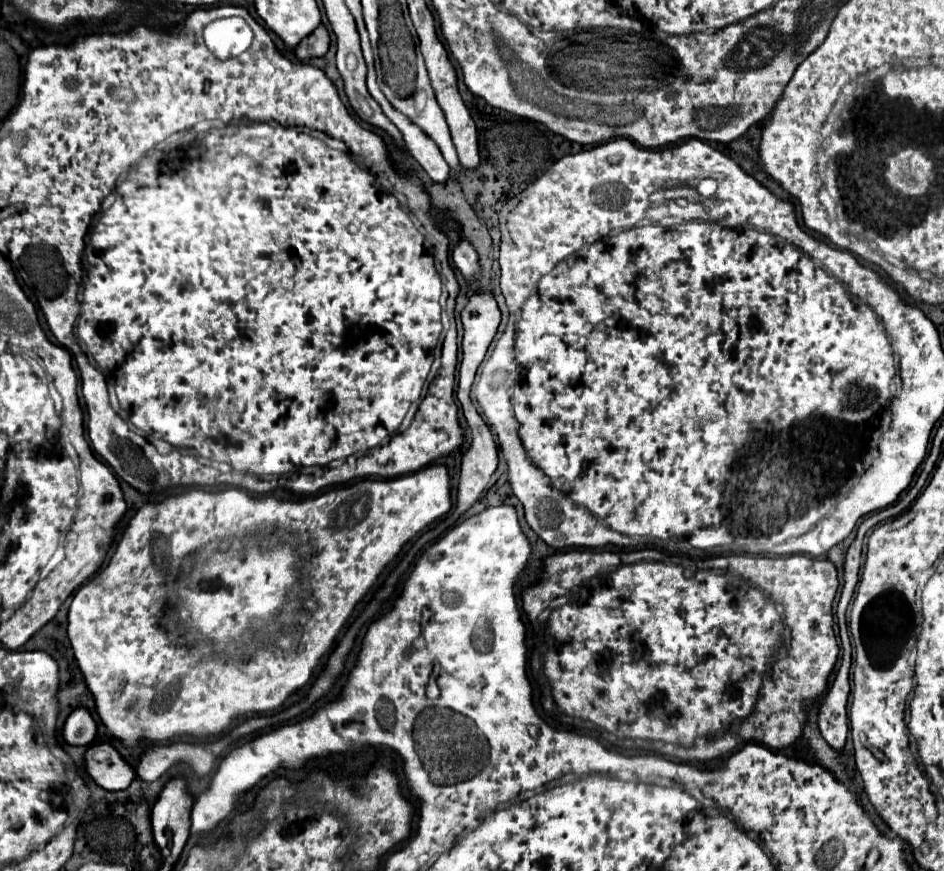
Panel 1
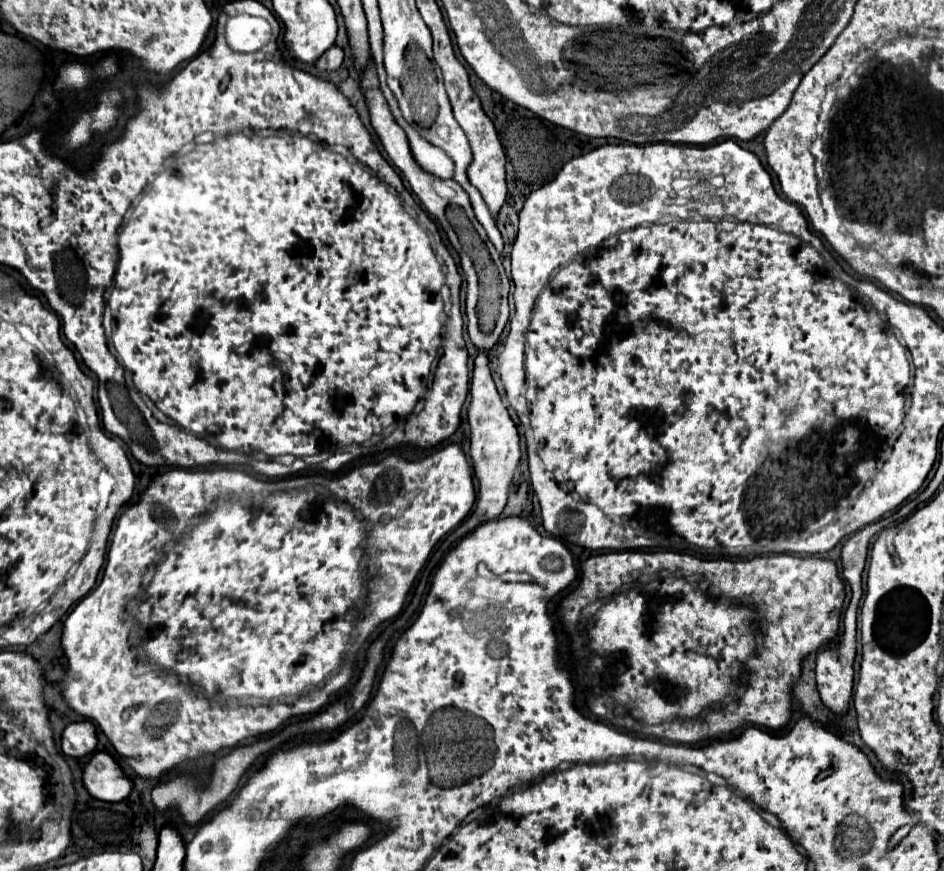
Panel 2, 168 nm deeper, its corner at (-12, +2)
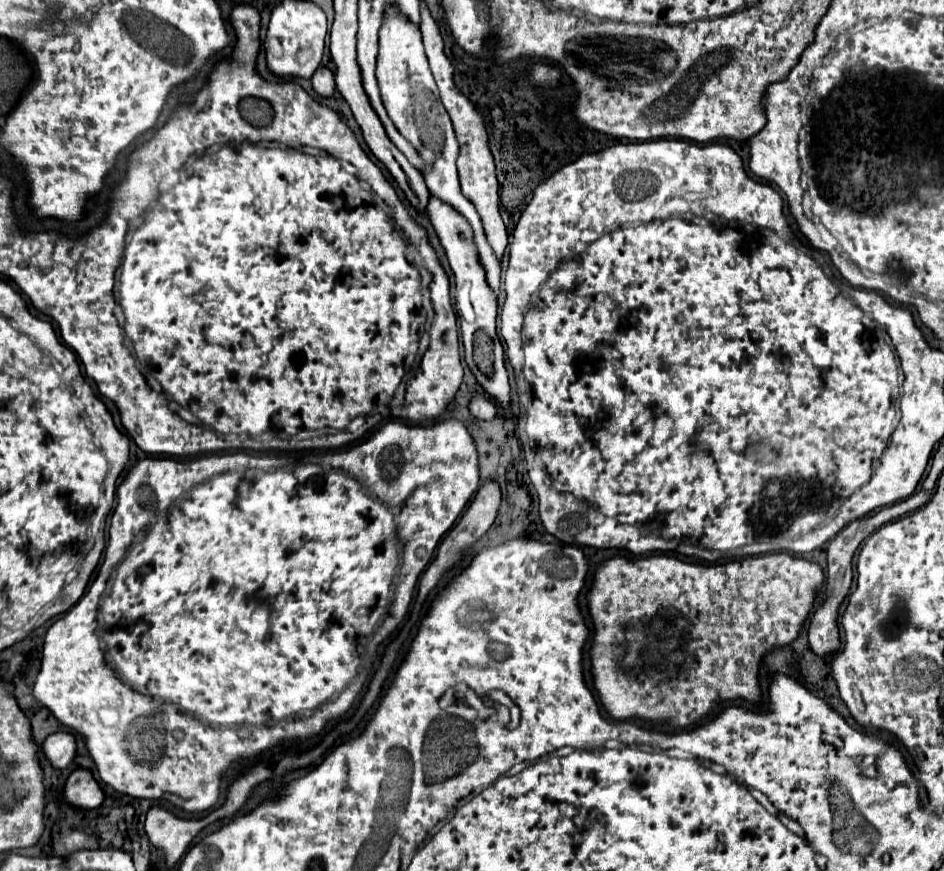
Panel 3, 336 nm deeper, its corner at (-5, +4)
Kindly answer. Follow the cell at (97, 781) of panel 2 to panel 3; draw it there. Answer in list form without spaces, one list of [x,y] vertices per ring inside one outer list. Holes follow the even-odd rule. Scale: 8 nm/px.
[[[77,769],[65,783],[63,801],[77,809],[95,809],[103,803],[103,791],[87,769]]]

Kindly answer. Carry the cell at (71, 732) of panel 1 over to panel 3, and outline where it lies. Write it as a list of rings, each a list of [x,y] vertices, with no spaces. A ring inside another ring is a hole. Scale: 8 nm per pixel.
[[[53,733],[49,735],[43,745],[41,745],[45,757],[49,759],[49,763],[57,769],[65,769],[73,757],[75,757],[75,751],[77,751],[77,745],[75,745],[75,737],[71,733]]]

